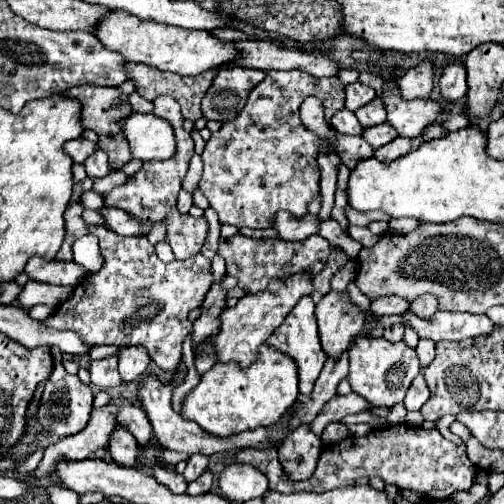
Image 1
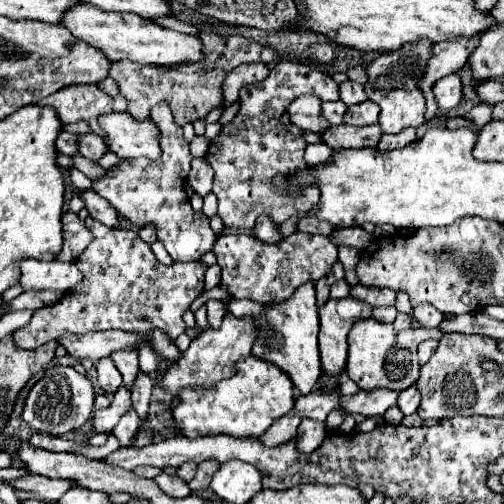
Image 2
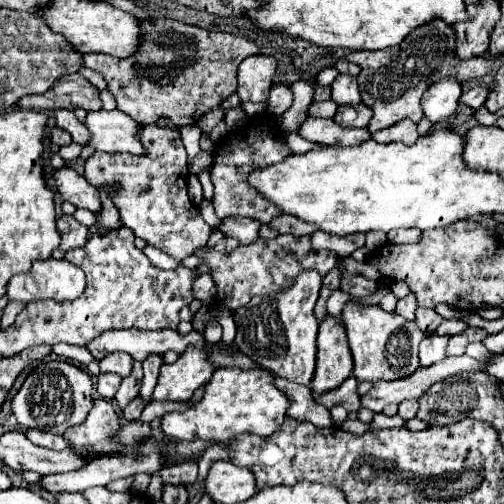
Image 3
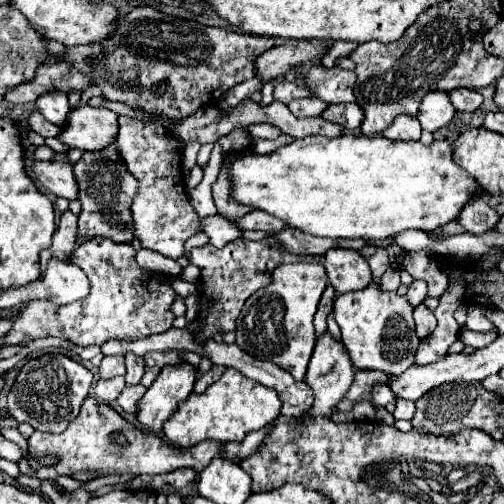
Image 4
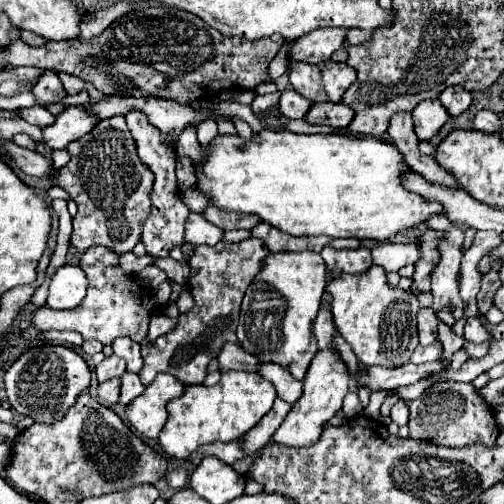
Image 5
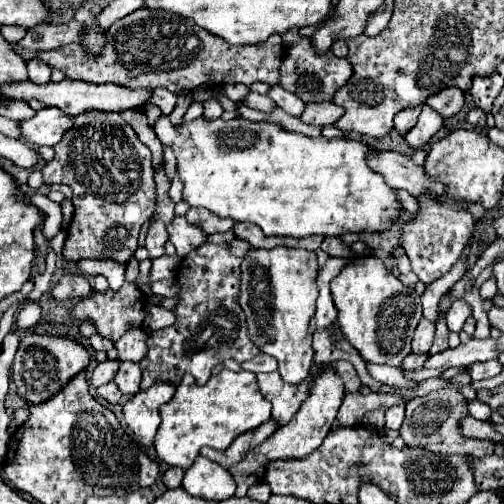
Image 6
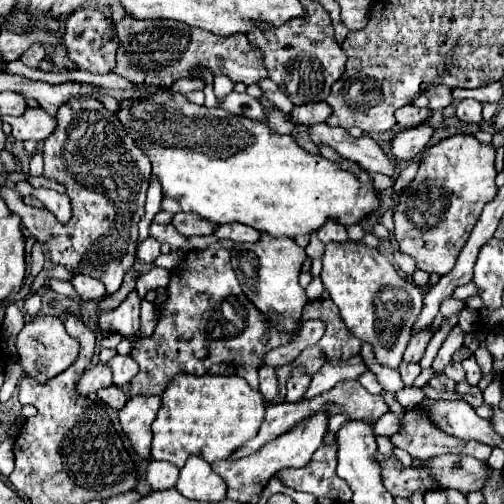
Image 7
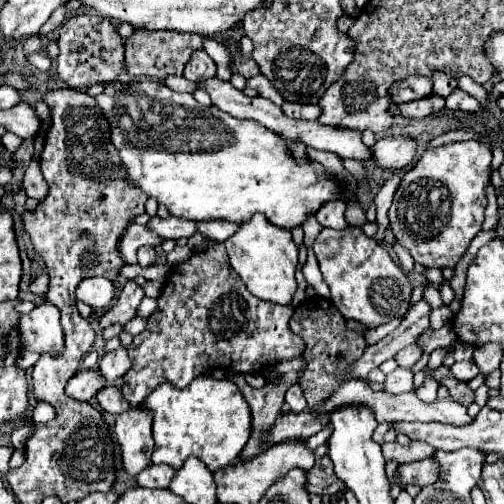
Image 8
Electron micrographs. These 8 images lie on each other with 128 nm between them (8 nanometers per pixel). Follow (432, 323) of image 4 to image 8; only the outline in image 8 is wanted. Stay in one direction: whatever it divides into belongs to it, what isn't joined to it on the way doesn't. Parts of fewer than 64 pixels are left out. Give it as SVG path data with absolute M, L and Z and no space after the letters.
M412 344L412 346L406 346L402 348L398 354L396 354L396 360L398 360L398 366L402 368L412 368L422 356L422 350L418 344Z

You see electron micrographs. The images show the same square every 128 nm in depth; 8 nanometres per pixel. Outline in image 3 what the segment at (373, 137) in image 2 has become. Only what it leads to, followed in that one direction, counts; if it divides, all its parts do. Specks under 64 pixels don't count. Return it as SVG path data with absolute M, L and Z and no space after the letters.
M308 116L300 128L300 136L326 146L354 146L364 140L370 140L372 134L368 132L368 128L342 128L334 120Z

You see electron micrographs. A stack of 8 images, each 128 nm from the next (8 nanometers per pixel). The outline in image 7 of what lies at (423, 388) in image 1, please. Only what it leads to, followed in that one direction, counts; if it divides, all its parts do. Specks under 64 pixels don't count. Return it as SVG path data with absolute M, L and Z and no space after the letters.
M388 412L388 414L384 414L384 416L376 422L374 432L376 432L378 436L392 436L392 434L396 434L396 432L398 432L398 424L400 424L398 414Z

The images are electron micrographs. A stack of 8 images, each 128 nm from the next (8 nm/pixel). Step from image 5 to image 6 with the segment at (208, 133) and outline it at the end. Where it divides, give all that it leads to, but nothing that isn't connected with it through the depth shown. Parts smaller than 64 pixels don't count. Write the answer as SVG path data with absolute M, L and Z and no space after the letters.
M212 98L204 102L204 118L206 118L206 120L216 120L216 118L222 116L222 112L224 112L222 106L220 106L218 102L214 102Z

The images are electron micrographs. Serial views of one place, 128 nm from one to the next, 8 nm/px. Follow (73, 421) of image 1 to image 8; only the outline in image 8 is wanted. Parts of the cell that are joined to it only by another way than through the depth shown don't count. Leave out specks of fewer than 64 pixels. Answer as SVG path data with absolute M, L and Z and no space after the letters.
M48 302L36 306L28 316L20 316L18 332L24 350L50 356L58 356L64 350L60 310Z

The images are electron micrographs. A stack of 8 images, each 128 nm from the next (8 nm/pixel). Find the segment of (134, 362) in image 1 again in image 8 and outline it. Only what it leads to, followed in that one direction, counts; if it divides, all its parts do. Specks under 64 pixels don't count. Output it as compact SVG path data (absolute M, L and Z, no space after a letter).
M80 370L70 378L66 386L66 394L74 400L88 402L104 386L106 386L106 378L102 376L100 370Z

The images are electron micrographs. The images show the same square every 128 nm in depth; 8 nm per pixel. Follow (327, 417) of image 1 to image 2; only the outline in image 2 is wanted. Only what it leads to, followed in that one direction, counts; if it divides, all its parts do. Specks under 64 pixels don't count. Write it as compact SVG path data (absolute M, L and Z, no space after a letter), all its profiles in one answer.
M356 392L352 396L340 396L340 406L344 412L350 414L362 414L362 416L380 416L384 414L392 404L396 404L398 392Z

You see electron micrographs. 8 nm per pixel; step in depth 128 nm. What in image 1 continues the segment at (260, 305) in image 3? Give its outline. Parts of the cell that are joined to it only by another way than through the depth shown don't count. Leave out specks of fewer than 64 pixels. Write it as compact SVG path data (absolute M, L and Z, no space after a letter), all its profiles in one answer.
M302 298L294 310L286 316L286 320L280 324L280 328L268 338L268 344L282 350L284 354L292 356L296 360L296 366L298 366L298 374L300 374L300 392L302 394L308 394L312 392L320 372L322 372L322 366L326 362L326 354L320 346L320 338L318 338L318 324L316 324L316 316L314 316L314 302L312 298Z

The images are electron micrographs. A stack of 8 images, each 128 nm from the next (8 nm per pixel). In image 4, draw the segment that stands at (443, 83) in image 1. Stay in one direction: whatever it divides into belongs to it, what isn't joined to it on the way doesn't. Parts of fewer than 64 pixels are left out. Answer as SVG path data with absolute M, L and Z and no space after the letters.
M436 90L436 92L428 92L420 104L420 112L418 112L418 122L422 124L424 130L436 132L442 126L446 126L452 118L454 118L456 110L450 102L448 92L444 90Z

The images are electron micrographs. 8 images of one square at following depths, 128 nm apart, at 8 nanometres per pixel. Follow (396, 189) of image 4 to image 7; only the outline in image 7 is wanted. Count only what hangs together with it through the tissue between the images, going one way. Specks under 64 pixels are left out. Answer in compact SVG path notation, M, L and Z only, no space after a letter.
M162 90L152 98L122 102L118 118L152 160L152 174L160 178L164 196L176 198L184 212L196 212L214 224L240 222L276 238L294 238L298 234L318 232L326 220L342 226L358 224L380 208L380 192L374 188L370 174L356 162L344 158L332 162L320 154L310 154L292 136L272 132L266 122L236 116L222 108L196 106L170 90Z

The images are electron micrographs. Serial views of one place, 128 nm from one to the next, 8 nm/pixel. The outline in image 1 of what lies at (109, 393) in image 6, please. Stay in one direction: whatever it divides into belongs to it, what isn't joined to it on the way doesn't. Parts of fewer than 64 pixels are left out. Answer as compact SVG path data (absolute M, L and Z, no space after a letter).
M106 356L102 360L92 362L88 372L90 372L92 384L102 388L114 388L122 382L118 374L118 356Z

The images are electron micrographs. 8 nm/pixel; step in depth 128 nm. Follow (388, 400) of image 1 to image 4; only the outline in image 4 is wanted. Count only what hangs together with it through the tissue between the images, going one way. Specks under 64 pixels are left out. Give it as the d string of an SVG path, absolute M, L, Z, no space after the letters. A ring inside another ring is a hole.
M378 246L378 250L368 258L368 264L374 274L372 288L340 294L334 302L334 318L342 330L342 344L358 370L380 370L396 376L414 364L414 352L420 344L414 332L412 306L404 300L404 296L398 296L396 292L382 292L378 288L380 276L390 266L386 246ZM469 306L467 311L467 320L464 328L476 332L488 332L494 328L485 316L486 308L480 306Z

